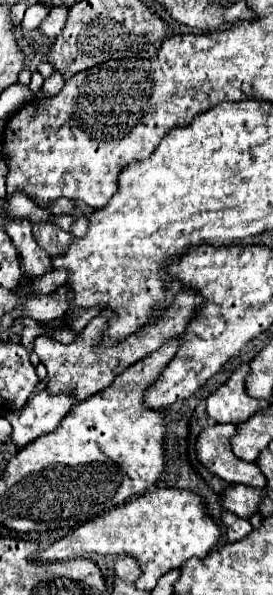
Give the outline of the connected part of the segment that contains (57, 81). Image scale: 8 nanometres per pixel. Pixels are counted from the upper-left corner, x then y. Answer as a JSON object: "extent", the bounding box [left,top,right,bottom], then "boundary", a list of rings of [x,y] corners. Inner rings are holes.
{"extent":[42,72,64,98],"boundary":[[[56,72],[56,74],[52,74],[50,78],[44,80],[42,92],[46,94],[46,98],[52,98],[52,96],[56,96],[62,90],[62,86],[64,86],[64,78],[62,78],[62,74]]]}

